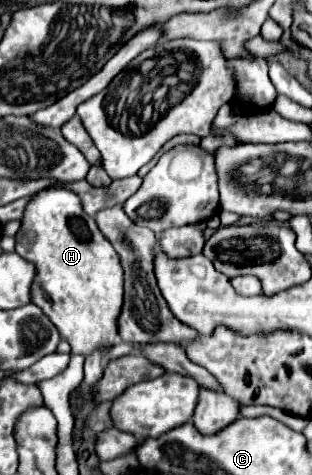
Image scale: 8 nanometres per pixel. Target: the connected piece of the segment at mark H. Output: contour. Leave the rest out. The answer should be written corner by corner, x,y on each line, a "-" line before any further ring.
48,187
32,195
24,209
20,229
16,233
16,253
36,267
34,285
30,287
30,297
56,325
60,335
72,345
72,353
90,355
98,345
110,347
118,335
118,315
122,311
124,295
124,271
120,259
110,245
110,241
98,229
94,217
84,213
80,197
70,189

